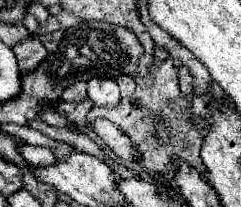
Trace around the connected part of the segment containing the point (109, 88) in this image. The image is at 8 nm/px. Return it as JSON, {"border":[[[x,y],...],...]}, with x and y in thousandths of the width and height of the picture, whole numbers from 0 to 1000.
{"border":[[[378,382],[378,391],[361,391],[361,459],[386,488],[386,507],[444,517],[444,527],[469,527],[502,478],[494,420],[461,382]]]}

